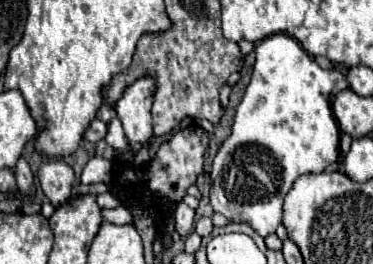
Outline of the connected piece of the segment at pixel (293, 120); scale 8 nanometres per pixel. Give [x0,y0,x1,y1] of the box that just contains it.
[210,34,348,238]

